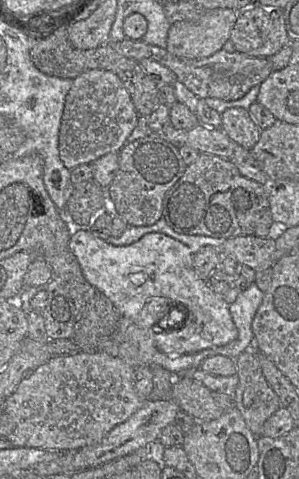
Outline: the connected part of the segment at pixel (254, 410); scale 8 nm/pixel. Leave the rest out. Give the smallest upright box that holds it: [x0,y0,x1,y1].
[235,348,281,437]

